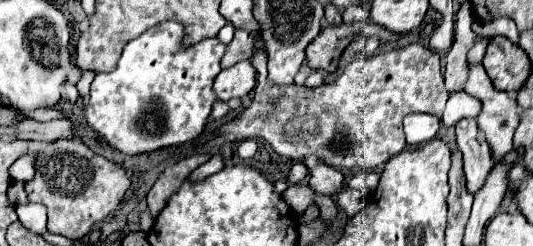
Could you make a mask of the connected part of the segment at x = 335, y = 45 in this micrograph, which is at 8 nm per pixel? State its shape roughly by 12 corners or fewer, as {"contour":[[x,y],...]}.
{"contour":[[367,22],[327,26],[307,46],[307,66],[335,72],[363,34],[397,38]]}

